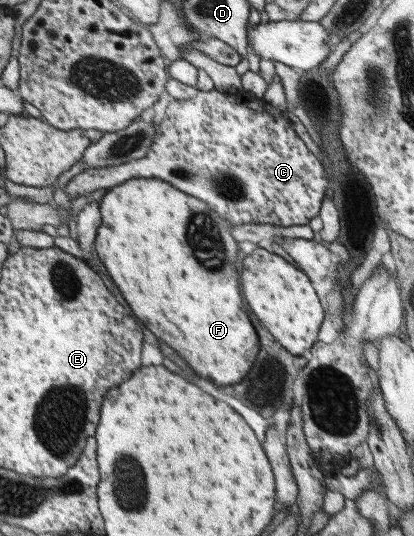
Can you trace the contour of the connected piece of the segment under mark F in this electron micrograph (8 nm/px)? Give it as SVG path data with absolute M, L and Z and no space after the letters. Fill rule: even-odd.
M131 179L131 183L113 187L104 195L105 199L102 197L100 202L103 225L97 235L97 253L121 287L135 315L161 341L177 349L201 377L217 379L217 385L239 383L255 359L257 337L239 297L239 243L231 233L233 224L212 211L205 201L175 189L161 179ZM218 259L225 259L221 269L217 269L220 266Z

